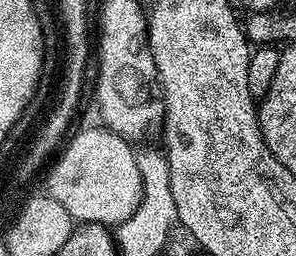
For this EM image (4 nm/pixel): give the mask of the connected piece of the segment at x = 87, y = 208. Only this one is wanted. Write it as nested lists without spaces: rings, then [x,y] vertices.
[[[105,128],[82,130],[66,146],[50,170],[48,193],[73,216],[75,223],[95,222],[116,228],[142,199],[142,177],[135,147],[127,139]]]

